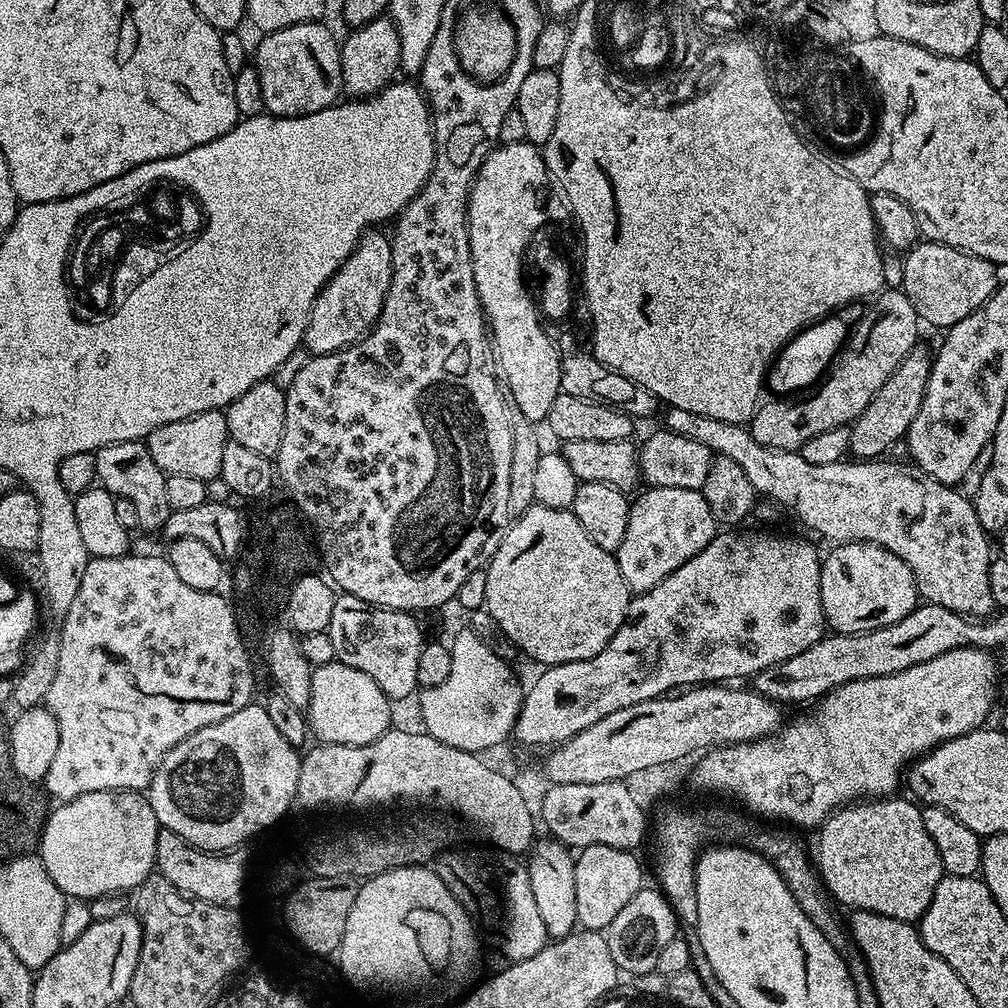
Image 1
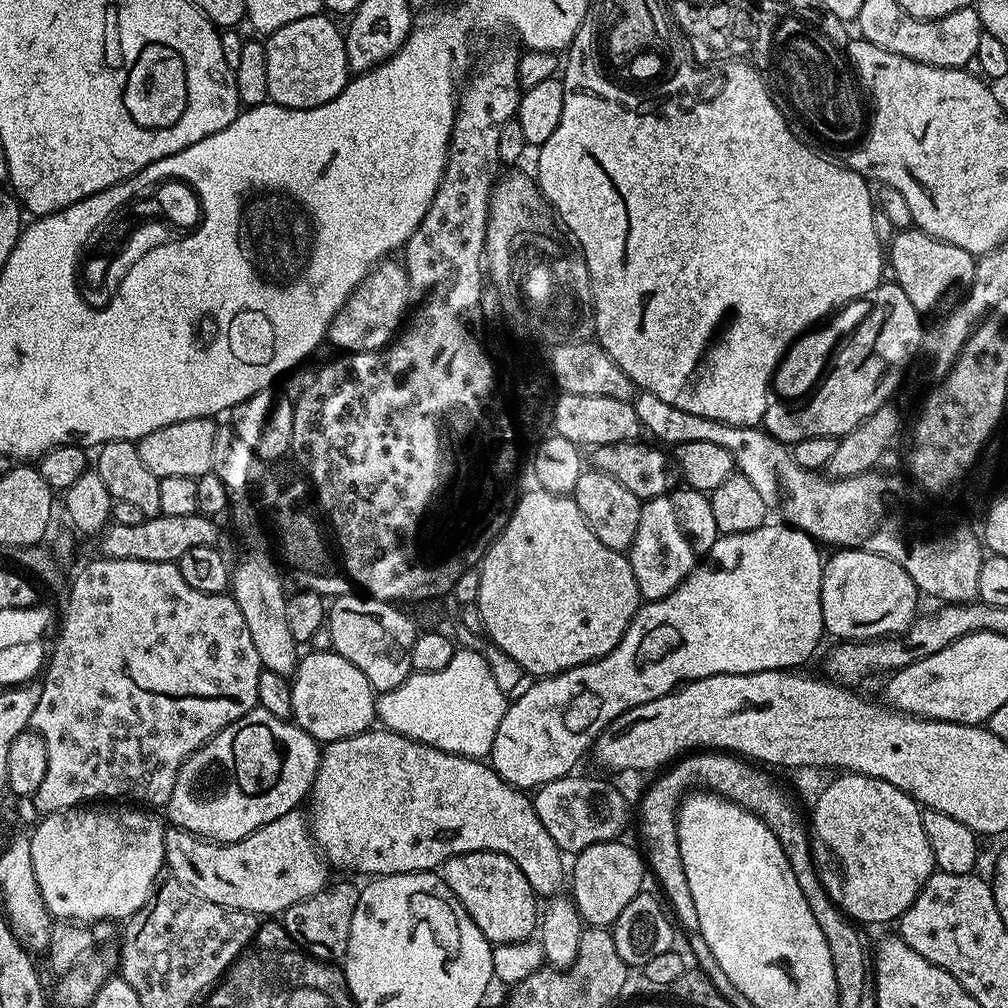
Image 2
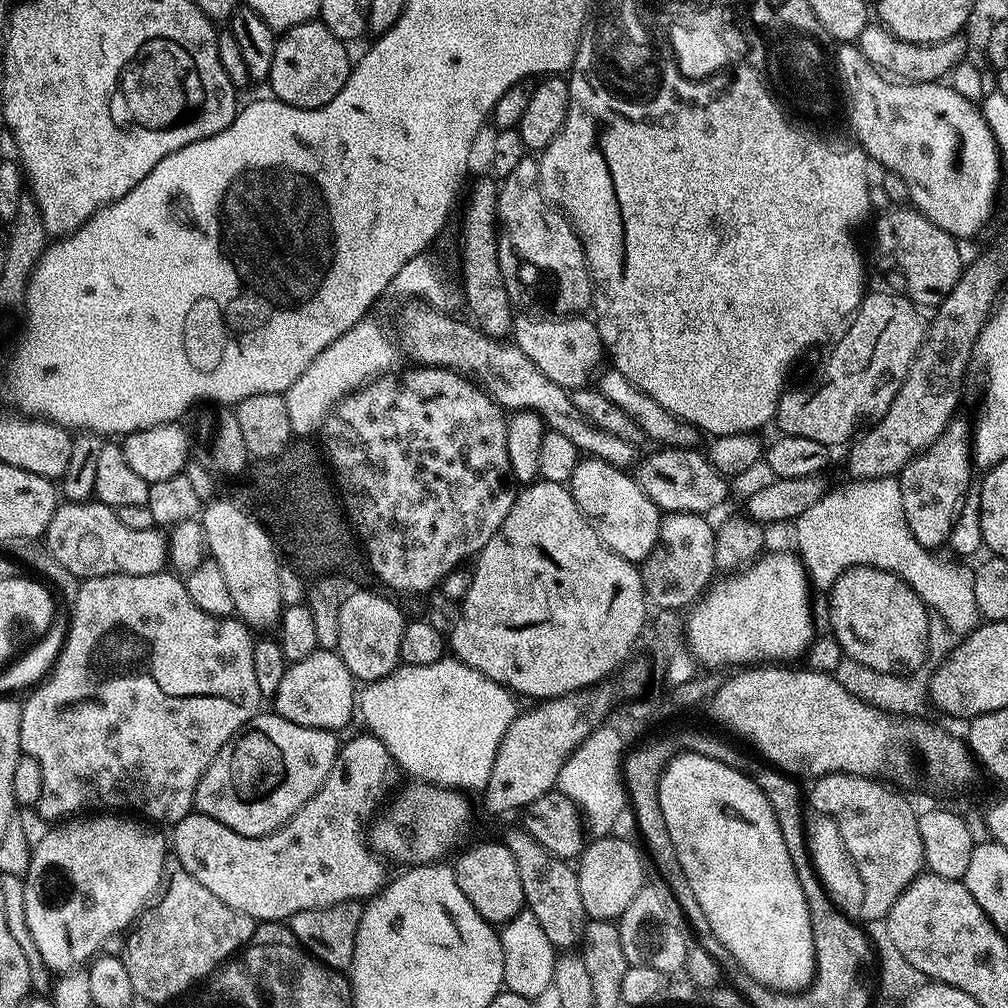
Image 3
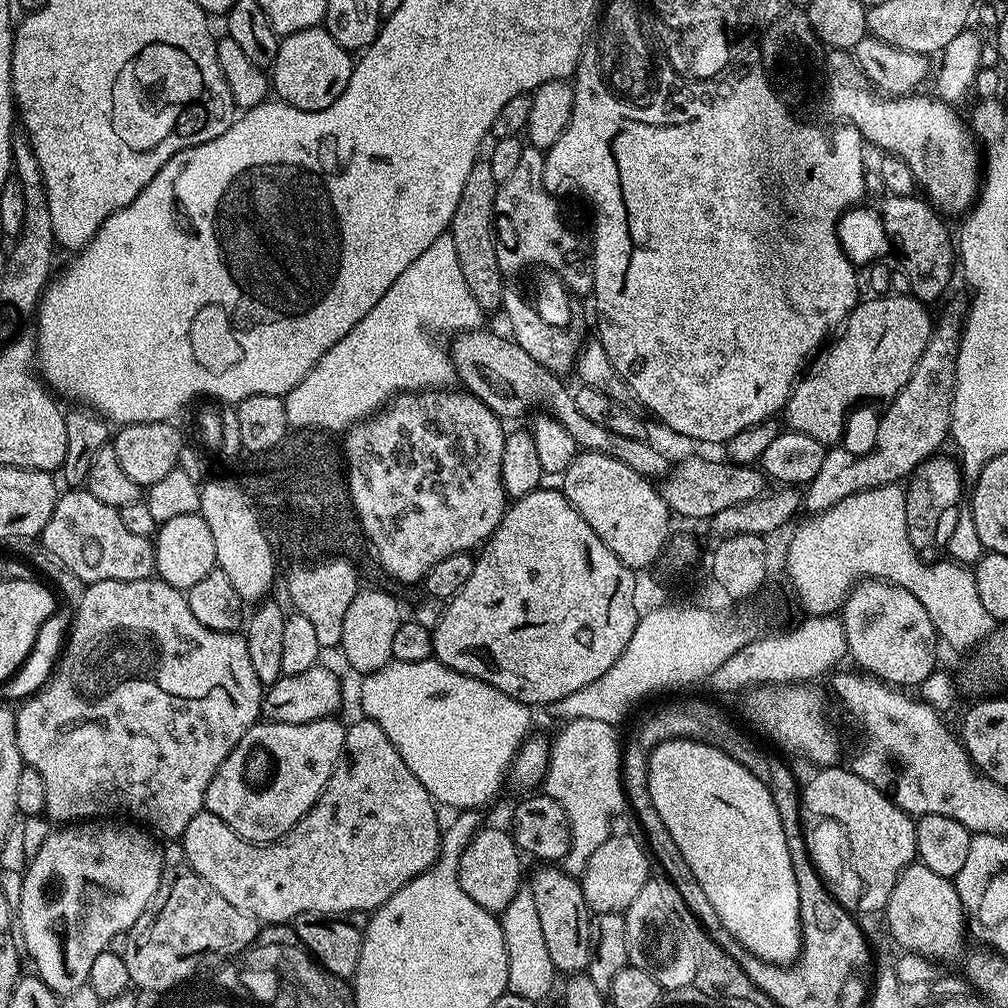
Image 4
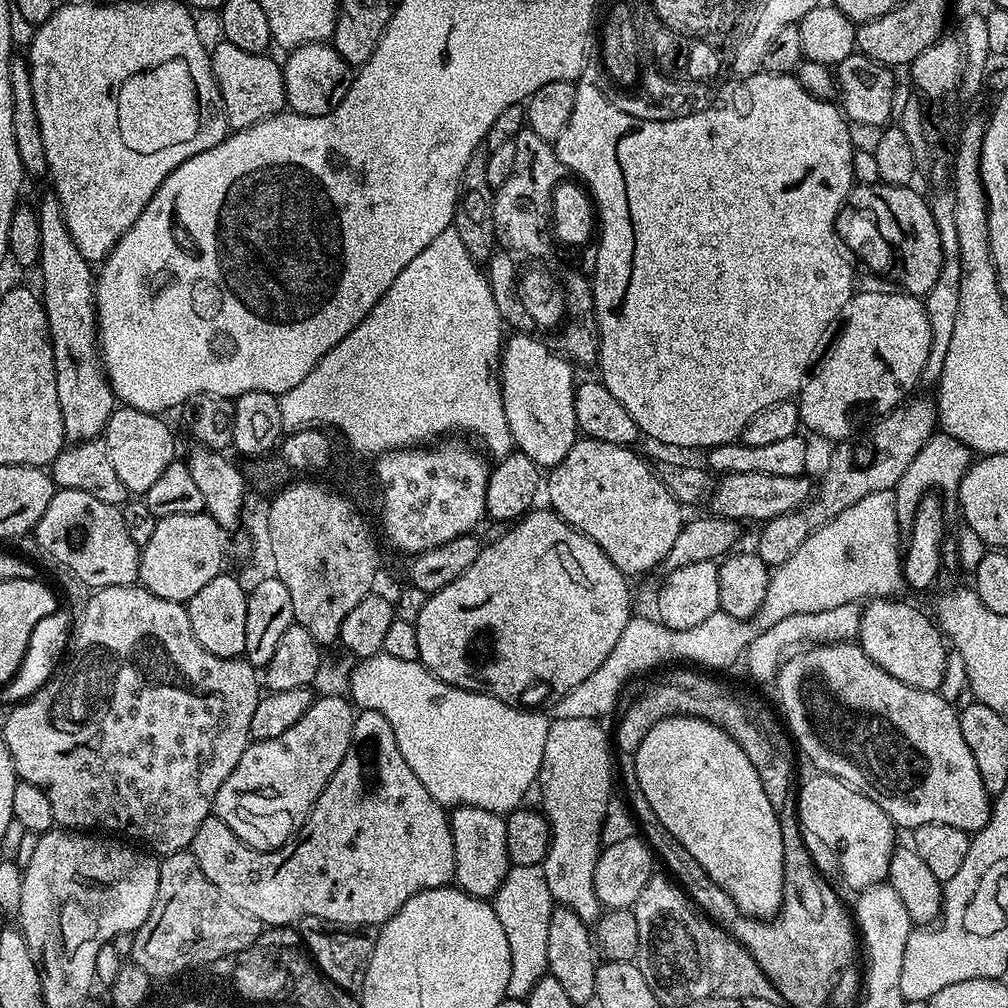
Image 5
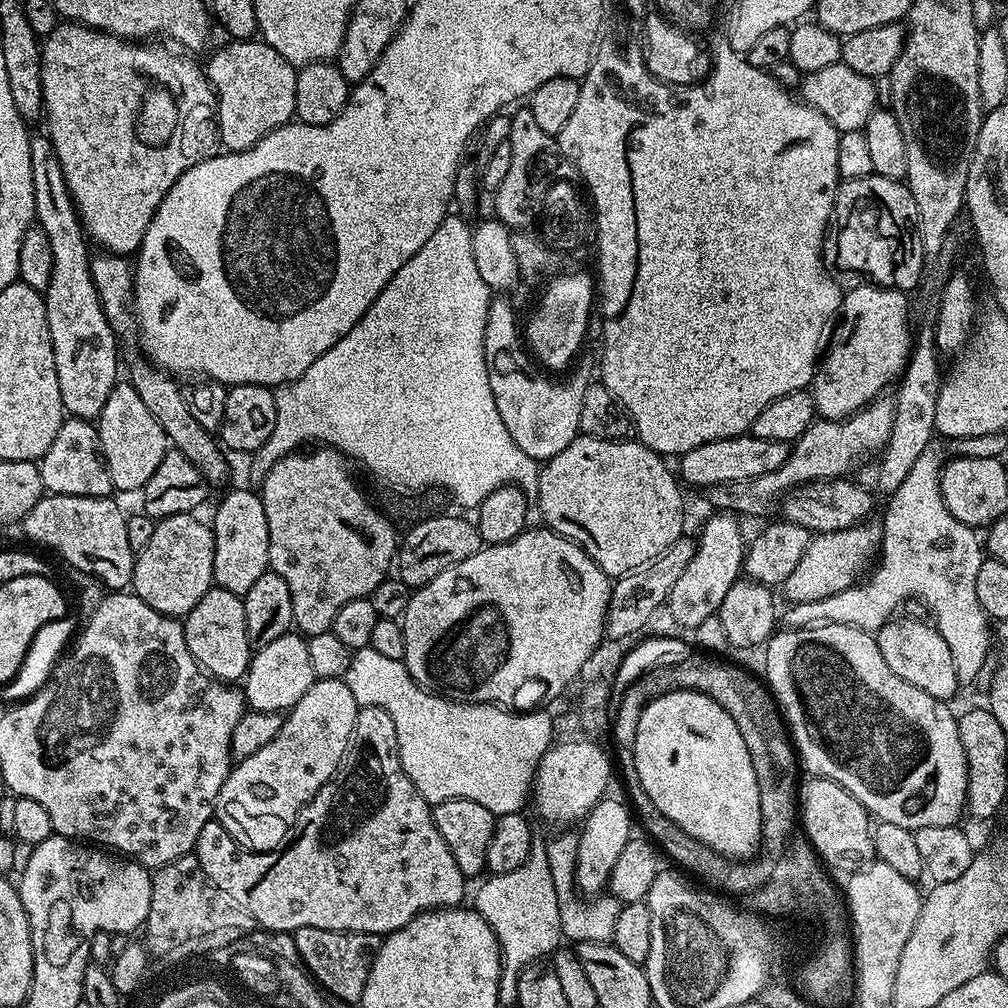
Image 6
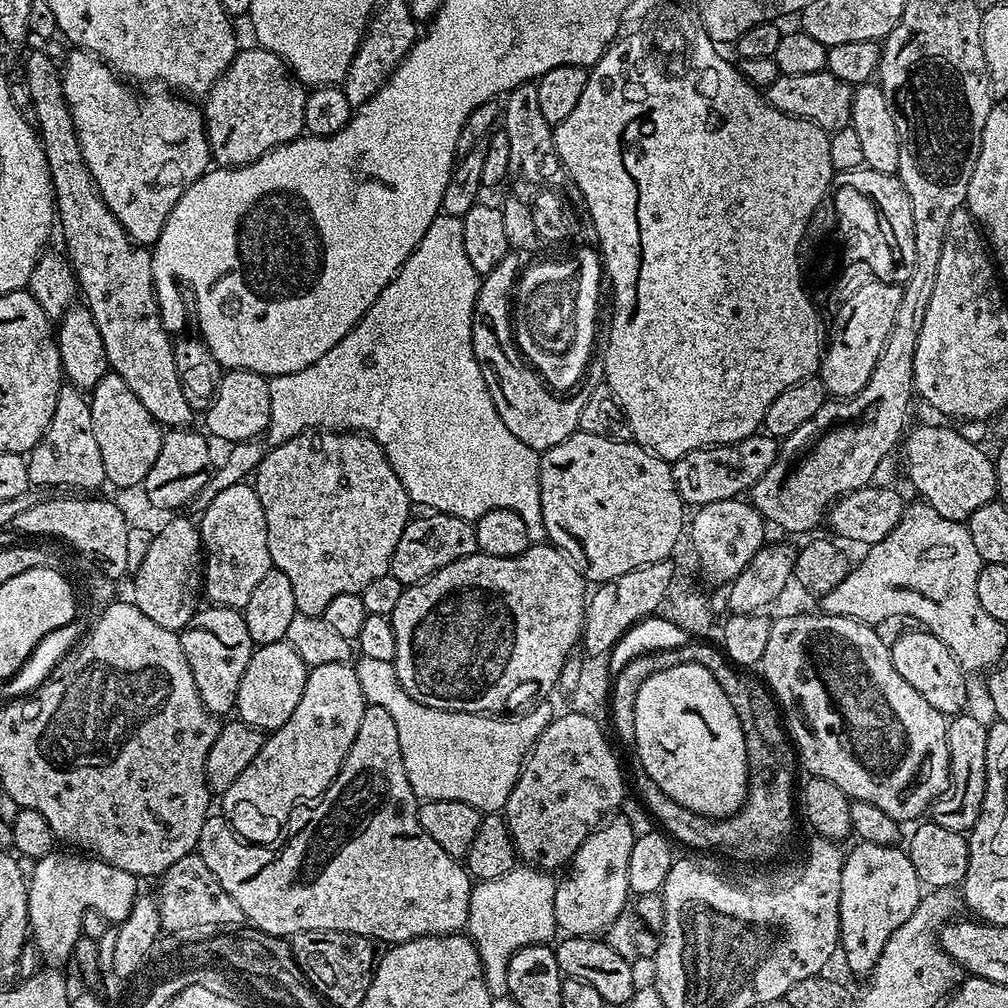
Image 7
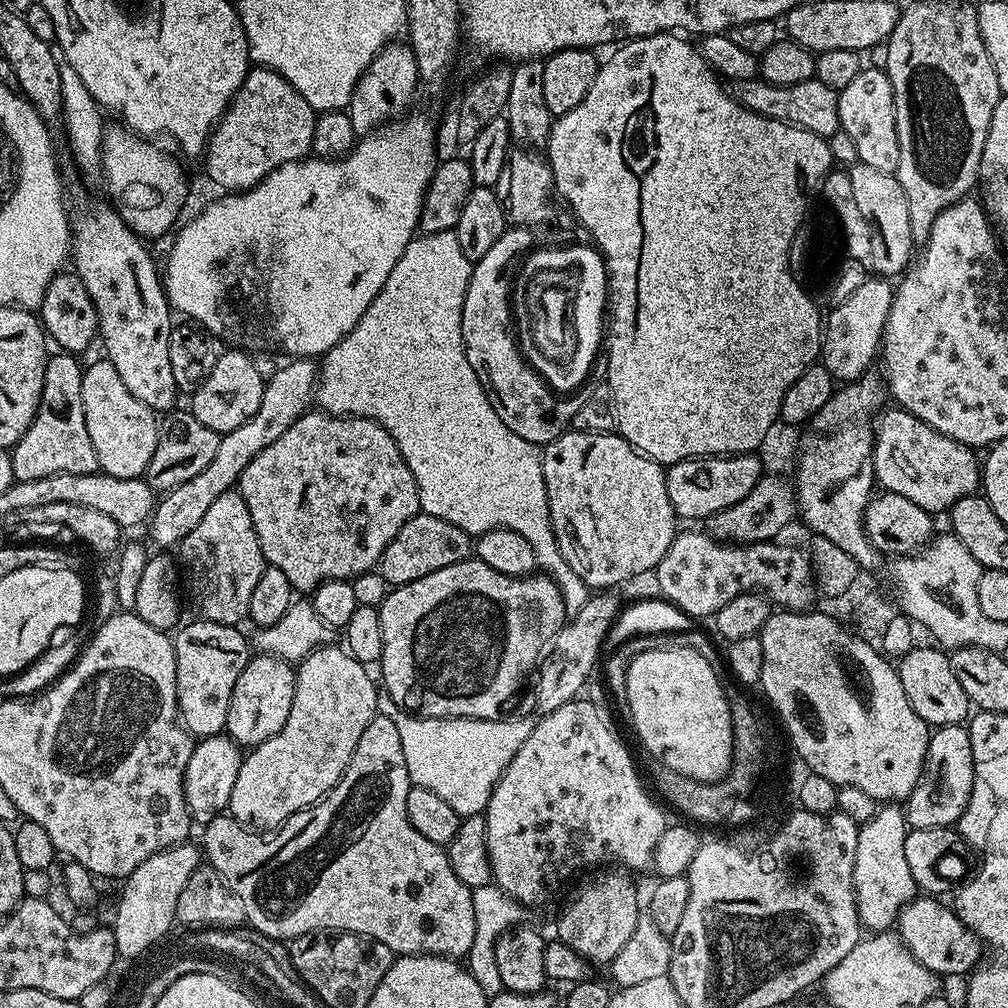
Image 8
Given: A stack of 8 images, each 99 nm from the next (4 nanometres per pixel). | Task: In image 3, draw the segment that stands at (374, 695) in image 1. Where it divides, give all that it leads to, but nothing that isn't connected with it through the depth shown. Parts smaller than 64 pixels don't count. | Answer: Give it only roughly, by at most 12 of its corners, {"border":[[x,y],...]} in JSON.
{"border":[[335,650],[289,663],[275,715],[341,730],[358,681]]}

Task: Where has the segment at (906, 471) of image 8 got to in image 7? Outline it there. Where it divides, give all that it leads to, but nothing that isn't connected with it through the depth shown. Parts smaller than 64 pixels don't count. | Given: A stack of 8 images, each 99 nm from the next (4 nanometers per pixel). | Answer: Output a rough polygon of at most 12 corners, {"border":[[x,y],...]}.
{"border":[[955,427],[903,441],[923,503],[961,522],[997,499],[996,466]]}

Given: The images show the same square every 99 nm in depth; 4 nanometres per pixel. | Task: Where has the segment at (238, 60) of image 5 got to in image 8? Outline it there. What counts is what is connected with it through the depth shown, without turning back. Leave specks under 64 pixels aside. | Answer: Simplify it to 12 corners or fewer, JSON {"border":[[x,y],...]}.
{"border":[[249,67],[202,163],[244,192],[312,152],[318,113]]}

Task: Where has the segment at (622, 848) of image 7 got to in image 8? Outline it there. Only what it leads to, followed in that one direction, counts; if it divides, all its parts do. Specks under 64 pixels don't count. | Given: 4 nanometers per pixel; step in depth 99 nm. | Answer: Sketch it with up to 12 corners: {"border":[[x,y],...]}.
{"border":[[627,871],[600,872],[555,935],[611,965],[642,917]]}

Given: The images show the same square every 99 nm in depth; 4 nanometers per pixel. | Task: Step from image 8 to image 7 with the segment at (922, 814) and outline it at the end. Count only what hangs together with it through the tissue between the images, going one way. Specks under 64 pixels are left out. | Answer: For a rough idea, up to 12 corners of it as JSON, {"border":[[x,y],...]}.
{"border":[[976,716],[947,721],[950,790],[931,823],[967,833],[986,790],[988,728]]}

